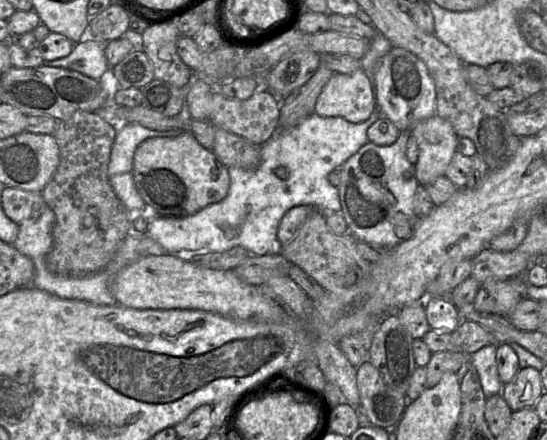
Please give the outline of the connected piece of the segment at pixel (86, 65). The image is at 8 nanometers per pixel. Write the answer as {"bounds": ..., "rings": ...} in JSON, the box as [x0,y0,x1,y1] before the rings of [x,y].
{"bounds":[44,40,109,80],"rings":[[[87,40],[75,43],[71,53],[63,58],[45,61],[44,66],[62,67],[99,80],[109,68],[105,55],[107,42]]]}

